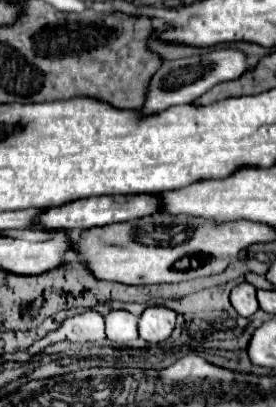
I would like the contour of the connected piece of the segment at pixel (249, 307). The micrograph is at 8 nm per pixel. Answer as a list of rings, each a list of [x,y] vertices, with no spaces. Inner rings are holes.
[[[247,282],[237,284],[231,290],[231,304],[245,318],[249,318],[251,314],[255,314],[259,310],[259,302],[257,302],[255,292],[257,292],[257,288],[251,286],[251,284],[247,284]]]

